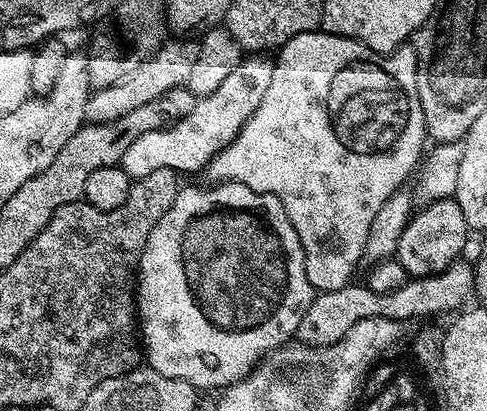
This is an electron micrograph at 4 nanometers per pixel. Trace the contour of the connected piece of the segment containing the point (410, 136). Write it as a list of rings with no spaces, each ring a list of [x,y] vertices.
[[[316,30],[289,38],[289,42],[285,42],[282,48],[278,49],[274,61],[273,82],[269,82],[269,90],[265,93],[265,98],[261,98],[261,106],[253,110],[245,126],[241,126],[237,138],[233,138],[229,146],[225,146],[207,163],[205,176],[208,176],[211,179],[208,181],[211,182],[225,180],[241,182],[249,186],[249,190],[257,190],[277,197],[281,206],[285,206],[285,214],[289,214],[289,222],[293,222],[293,230],[297,230],[297,238],[305,250],[305,274],[309,274],[309,282],[315,287],[316,293],[341,290],[346,284],[352,283],[354,276],[351,275],[354,274],[355,267],[363,260],[365,242],[369,238],[369,230],[373,222],[379,217],[381,206],[390,195],[407,184],[405,182],[410,178],[411,171],[415,167],[416,169],[420,167],[425,156],[423,143],[428,143],[429,137],[425,126],[425,114],[421,114],[421,98],[417,98],[415,45],[411,42],[400,44],[392,52],[384,54],[373,51],[359,40],[350,40],[344,36],[334,36],[331,32]]]

